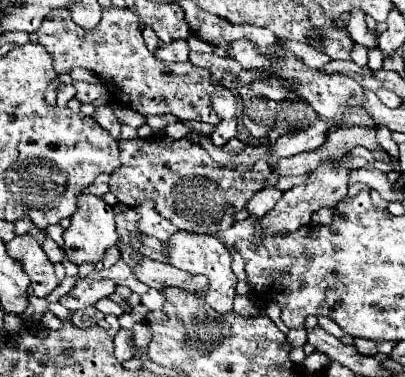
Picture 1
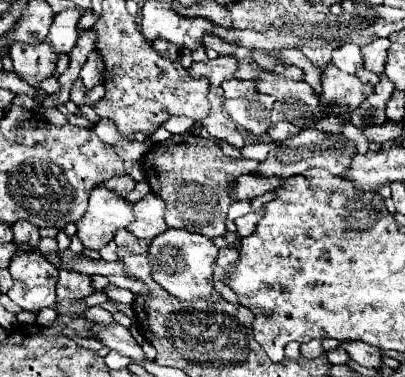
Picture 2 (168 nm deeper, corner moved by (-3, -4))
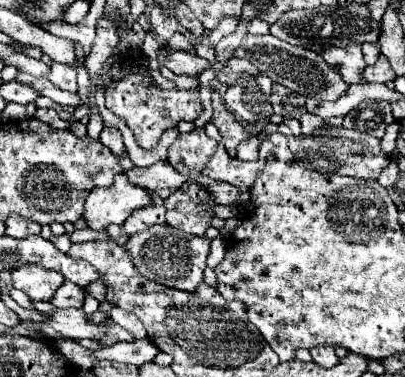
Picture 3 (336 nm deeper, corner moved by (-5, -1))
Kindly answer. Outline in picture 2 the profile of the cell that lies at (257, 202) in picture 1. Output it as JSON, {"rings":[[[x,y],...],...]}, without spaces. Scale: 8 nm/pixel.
{"rings":[[[263,208],[259,210],[259,212],[251,212],[251,214],[247,214],[247,216],[243,216],[243,218],[237,218],[235,220],[235,226],[237,226],[237,234],[243,238],[243,236],[247,236],[253,228],[255,228],[255,224],[257,224],[257,220],[261,218],[261,214],[263,214]]]}

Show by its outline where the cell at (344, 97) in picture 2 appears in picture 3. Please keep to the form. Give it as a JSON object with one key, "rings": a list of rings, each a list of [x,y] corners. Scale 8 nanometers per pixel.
{"rings":[[[347,45],[343,49],[327,47],[321,55],[327,61],[327,65],[331,65],[339,71],[339,75],[343,77],[345,83],[353,85],[353,83],[363,81],[365,59],[363,59],[363,53],[361,53],[359,45]]]}

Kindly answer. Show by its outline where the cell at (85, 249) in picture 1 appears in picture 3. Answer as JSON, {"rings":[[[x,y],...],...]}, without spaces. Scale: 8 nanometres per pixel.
{"rings":[[[121,173],[109,187],[95,187],[85,201],[85,221],[93,231],[105,231],[111,223],[123,225],[133,209],[151,205],[145,187],[133,185]]]}

